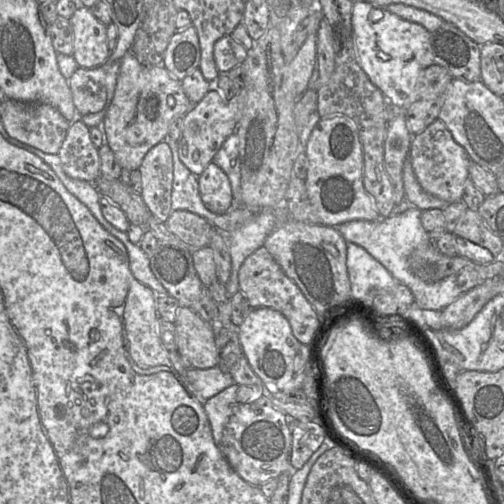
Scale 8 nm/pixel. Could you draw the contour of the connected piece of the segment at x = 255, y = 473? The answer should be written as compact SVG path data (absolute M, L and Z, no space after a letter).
M233 384L203 401L214 442L244 481L261 486L289 469L292 449L291 417L263 396L263 385Z

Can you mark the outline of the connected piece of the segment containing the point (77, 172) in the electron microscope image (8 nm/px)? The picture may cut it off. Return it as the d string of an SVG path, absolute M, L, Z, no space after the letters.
M80 117L70 123L58 155L65 173L71 178L95 183L100 177L98 148L90 139L90 128Z

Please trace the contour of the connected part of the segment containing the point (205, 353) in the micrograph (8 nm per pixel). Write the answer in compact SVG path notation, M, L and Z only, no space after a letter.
M179 306L175 320L177 351L188 368L219 366L220 355L211 323L189 307Z

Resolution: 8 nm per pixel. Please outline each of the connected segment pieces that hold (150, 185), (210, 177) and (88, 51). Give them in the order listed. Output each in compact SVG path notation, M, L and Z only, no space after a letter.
M161 141L153 146L138 170L141 175L140 195L151 215L164 223L172 211L173 158L169 145Z
M210 162L198 176L198 187L202 202L209 211L223 214L234 207L229 178L215 163Z
M79 5L69 19L73 29L73 57L78 67L93 68L103 65L110 55L106 26L91 12Z

